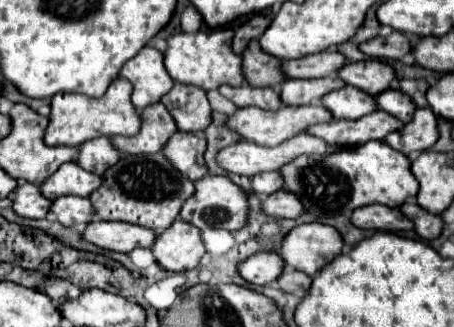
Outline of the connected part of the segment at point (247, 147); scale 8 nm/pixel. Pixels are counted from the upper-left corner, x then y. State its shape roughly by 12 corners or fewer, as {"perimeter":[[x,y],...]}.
{"perimeter":[[301,133],[275,147],[241,139],[215,155],[227,173],[279,171],[297,155],[323,155],[323,139]]}

